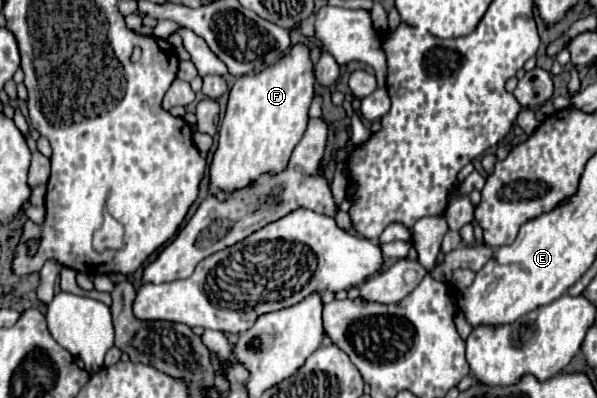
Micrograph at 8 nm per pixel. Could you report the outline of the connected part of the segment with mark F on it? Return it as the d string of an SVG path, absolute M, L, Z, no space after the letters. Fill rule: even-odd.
M294 45L286 57L262 69L258 75L238 77L230 89L226 115L218 129L218 147L210 163L210 189L224 191L230 195L236 189L244 189L246 185L250 185L250 181L256 181L264 173L274 175L286 169L292 149L298 145L298 141L306 131L312 97L314 97L314 67L306 45Z

